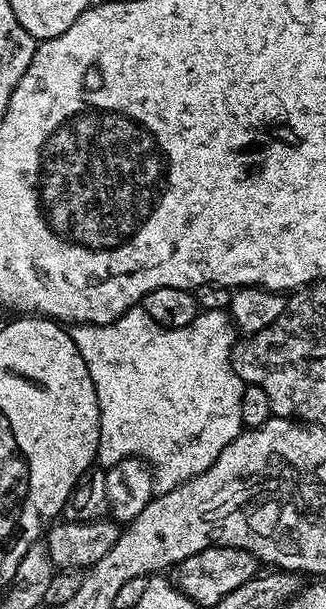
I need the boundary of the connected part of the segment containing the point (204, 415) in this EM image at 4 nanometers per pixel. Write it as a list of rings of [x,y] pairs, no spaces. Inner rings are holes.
[[[143,307],[127,309],[116,321],[109,325],[81,325],[73,324],[70,329],[74,343],[86,359],[86,371],[90,371],[90,379],[94,379],[94,387],[98,395],[98,407],[100,408],[100,451],[98,461],[101,466],[107,467],[117,465],[123,457],[139,457],[140,460],[148,462],[154,485],[157,490],[167,491],[176,489],[182,483],[186,483],[196,474],[206,471],[226,451],[226,447],[244,429],[242,423],[242,391],[245,382],[232,366],[232,347],[237,344],[238,330],[232,323],[232,314],[228,309],[205,309],[196,314],[196,318],[186,327],[181,329],[168,329],[165,325],[154,323],[150,315],[146,315]]]

